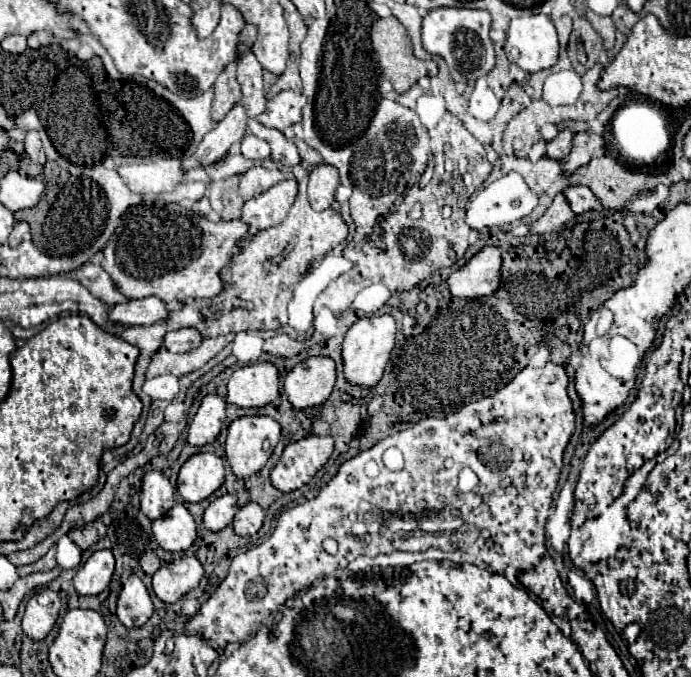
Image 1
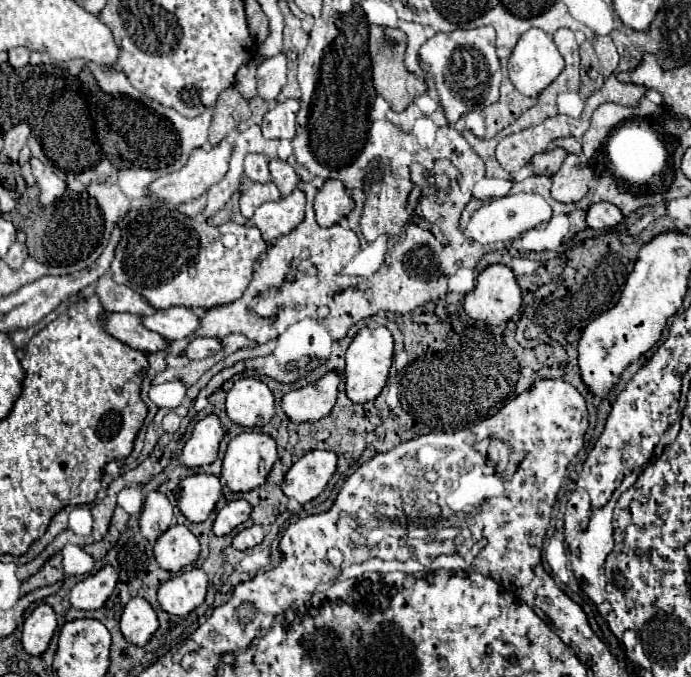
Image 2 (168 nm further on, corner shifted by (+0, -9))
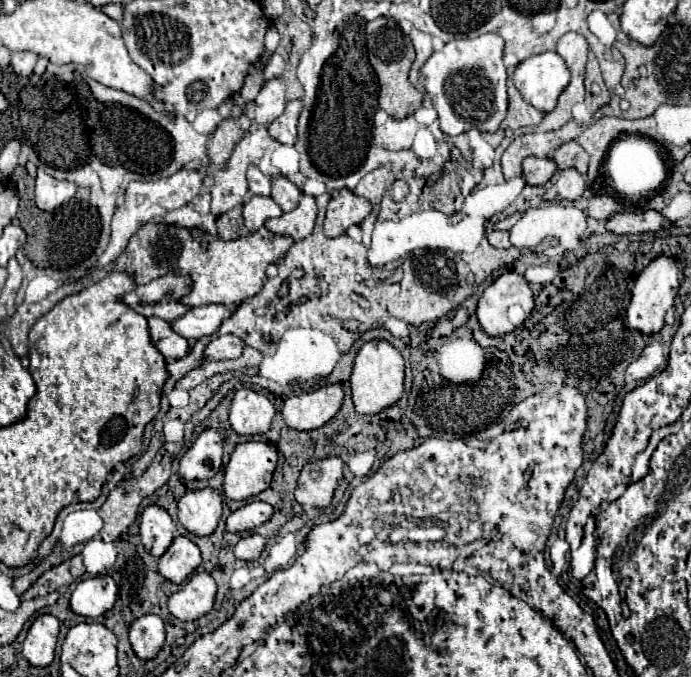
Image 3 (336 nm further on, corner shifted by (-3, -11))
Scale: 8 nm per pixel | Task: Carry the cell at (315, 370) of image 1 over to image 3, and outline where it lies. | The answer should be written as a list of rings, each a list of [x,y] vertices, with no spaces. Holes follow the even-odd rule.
[[[328,384],[314,392],[284,400],[282,418],[294,430],[314,430],[324,426],[342,406],[342,386]]]

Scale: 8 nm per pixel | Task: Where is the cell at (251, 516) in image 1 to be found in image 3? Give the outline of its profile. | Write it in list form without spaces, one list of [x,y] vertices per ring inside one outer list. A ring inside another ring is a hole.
[[[248,534],[248,536],[238,540],[238,544],[234,546],[234,554],[236,554],[236,558],[250,562],[250,560],[256,560],[262,554],[264,546],[266,546],[266,538],[264,536]]]

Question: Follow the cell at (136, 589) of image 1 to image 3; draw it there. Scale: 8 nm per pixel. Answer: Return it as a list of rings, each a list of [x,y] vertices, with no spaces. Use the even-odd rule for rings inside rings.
[[[156,614],[140,616],[130,624],[130,644],[138,658],[154,658],[164,644],[164,622]]]

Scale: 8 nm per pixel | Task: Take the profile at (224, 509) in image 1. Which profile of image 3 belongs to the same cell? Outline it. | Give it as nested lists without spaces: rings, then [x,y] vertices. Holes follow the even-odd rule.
[[[252,500],[238,510],[234,510],[226,520],[228,532],[242,532],[242,530],[254,530],[256,526],[264,524],[272,516],[272,506],[262,500]]]

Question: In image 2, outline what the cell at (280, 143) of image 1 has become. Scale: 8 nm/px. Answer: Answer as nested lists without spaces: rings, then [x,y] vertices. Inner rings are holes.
[[[273,160],[273,162],[269,162],[269,170],[271,182],[279,188],[279,192],[281,192],[283,196],[289,196],[289,194],[297,188],[299,178],[297,178],[297,174],[295,174],[295,170],[293,170],[291,164]]]

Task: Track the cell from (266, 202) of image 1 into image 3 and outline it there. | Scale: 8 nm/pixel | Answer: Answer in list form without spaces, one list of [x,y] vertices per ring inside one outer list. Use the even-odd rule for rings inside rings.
[[[302,194],[298,206],[292,212],[284,212],[280,218],[266,220],[264,228],[268,228],[276,236],[292,236],[294,240],[302,240],[312,234],[316,220],[316,202],[312,196]]]

